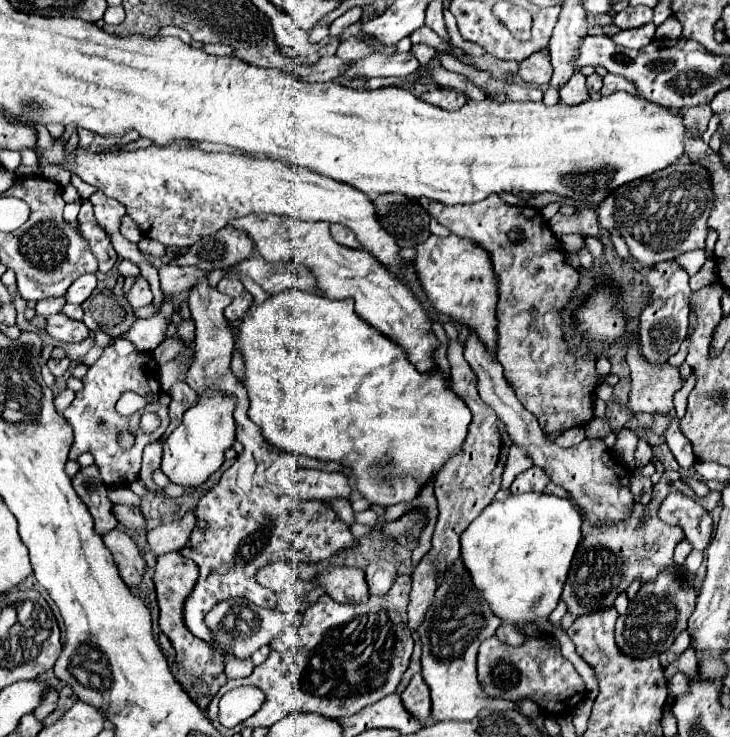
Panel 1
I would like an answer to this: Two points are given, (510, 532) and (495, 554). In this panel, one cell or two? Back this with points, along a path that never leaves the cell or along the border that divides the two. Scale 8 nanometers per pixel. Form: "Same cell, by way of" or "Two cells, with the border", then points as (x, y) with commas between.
Same cell, by way of (507, 544)

